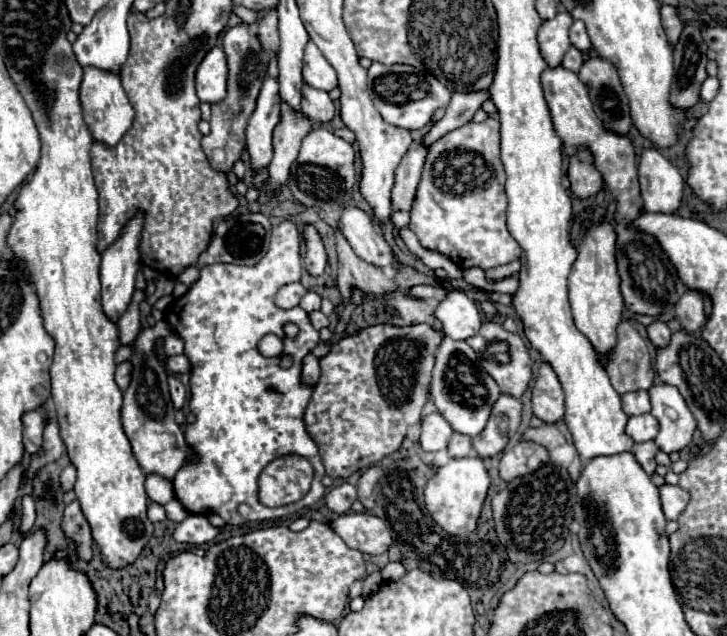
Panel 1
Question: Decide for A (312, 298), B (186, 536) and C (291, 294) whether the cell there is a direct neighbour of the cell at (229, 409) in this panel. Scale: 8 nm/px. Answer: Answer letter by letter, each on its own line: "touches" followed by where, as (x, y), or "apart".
A: touches (303, 309)
B: touches (197, 514)
C: touches (277, 291)

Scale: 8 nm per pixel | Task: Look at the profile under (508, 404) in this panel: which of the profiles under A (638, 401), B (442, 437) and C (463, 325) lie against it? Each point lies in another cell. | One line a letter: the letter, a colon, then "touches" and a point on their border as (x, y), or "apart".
A: apart
B: apart
C: apart

